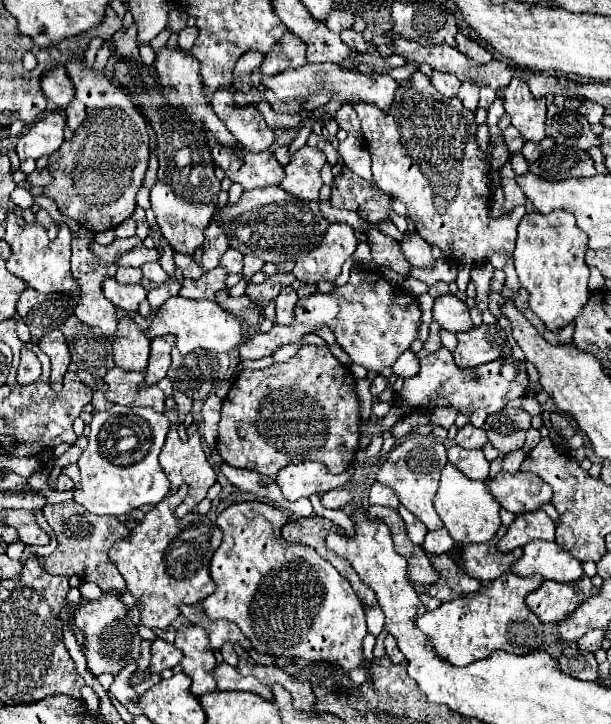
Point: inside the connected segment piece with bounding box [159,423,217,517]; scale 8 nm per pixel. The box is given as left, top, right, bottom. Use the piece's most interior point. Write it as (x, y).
(183, 461)

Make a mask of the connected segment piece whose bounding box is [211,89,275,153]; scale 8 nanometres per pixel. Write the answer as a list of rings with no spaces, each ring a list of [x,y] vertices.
[[[217,89],[211,95],[211,105],[215,107],[215,113],[221,117],[225,127],[245,149],[259,153],[273,145],[273,129],[265,125],[255,105],[235,105],[233,89]]]

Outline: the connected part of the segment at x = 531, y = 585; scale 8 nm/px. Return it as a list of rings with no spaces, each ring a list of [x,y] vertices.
[[[511,572],[504,573],[489,583],[483,583],[481,589],[471,595],[441,603],[437,609],[423,613],[417,617],[417,627],[425,633],[435,653],[457,667],[469,665],[475,659],[485,659],[497,649],[515,655],[537,651],[543,647],[543,623],[525,605],[525,597],[541,583],[543,577],[539,575],[521,577]]]

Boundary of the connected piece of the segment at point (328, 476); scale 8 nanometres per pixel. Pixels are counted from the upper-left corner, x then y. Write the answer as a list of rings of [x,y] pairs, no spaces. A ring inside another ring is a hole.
[[[303,461],[297,465],[283,467],[275,481],[281,487],[283,497],[287,501],[297,501],[301,497],[309,497],[311,493],[341,489],[351,479],[351,475],[353,475],[351,467],[345,473],[333,475],[323,463]]]

